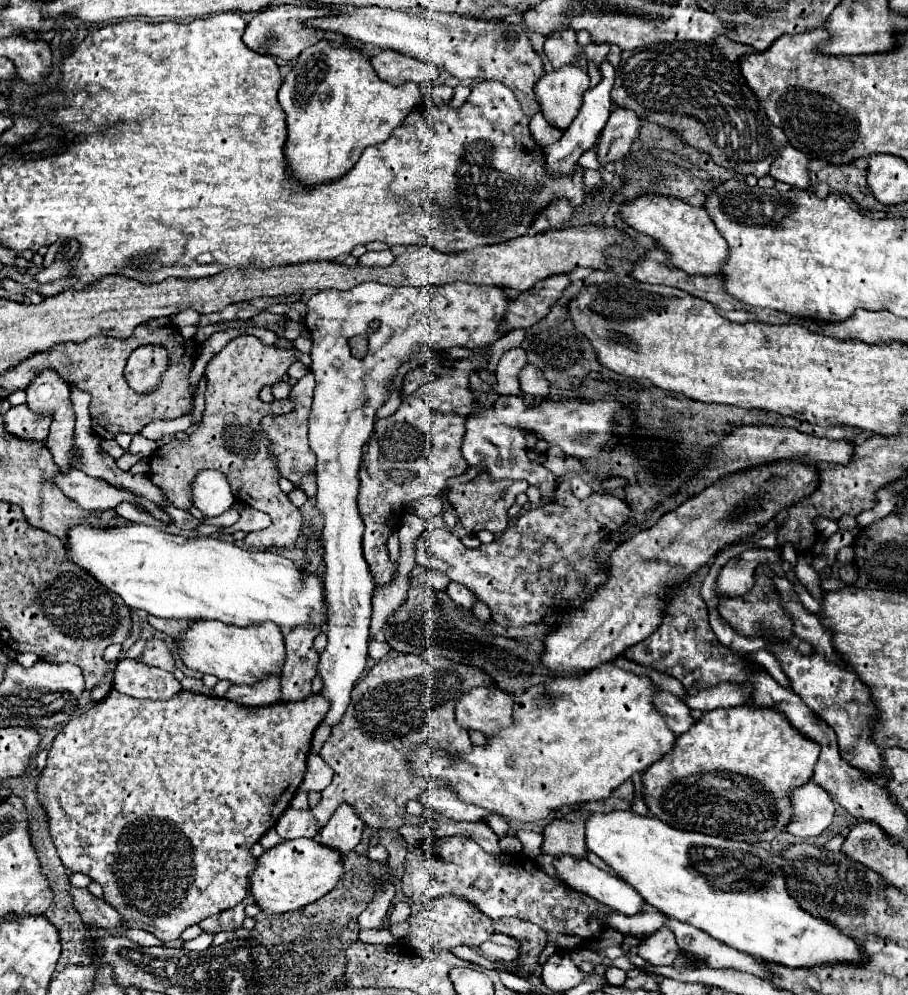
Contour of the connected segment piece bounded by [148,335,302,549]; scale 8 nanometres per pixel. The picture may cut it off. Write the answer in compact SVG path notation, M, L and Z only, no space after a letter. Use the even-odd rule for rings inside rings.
M240 335L216 353L206 365L206 409L200 427L190 433L186 441L172 441L158 447L150 457L148 477L164 489L168 499L178 509L192 507L192 479L204 469L222 471L238 501L264 511L272 517L272 525L264 531L248 533L244 543L248 549L292 549L302 533L302 513L290 501L290 497L278 487L278 471L274 459L266 453L268 439L262 435L260 419L270 413L292 411L292 401L282 399L274 403L262 403L258 393L270 383L278 383L288 367L296 361L294 351L284 351L274 345L264 345L254 335Z

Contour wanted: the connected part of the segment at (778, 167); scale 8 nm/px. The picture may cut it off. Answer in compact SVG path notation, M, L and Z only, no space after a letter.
M786 145L780 149L780 155L774 159L770 167L770 177L782 183L788 183L792 187L806 189L810 185L806 165L808 165L808 159L804 157L804 153Z

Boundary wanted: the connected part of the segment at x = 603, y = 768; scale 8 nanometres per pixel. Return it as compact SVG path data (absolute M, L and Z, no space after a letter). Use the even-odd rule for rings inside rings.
M602 663L580 677L552 679L514 697L514 725L490 737L486 749L472 747L470 753L448 757L444 751L434 751L424 743L410 755L412 771L424 777L442 777L450 781L450 787L458 791L462 801L476 803L516 821L538 821L562 805L606 799L634 773L644 773L652 763L674 749L676 735L668 729L666 717L654 707L656 691L658 687L648 675L636 675L614 663Z

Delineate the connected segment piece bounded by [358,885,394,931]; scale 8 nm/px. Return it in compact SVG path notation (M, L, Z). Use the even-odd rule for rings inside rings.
M386 885L382 891L378 891L374 895L374 901L368 905L368 909L358 917L360 931L364 931L364 929L382 929L392 899L394 899L394 887L392 885Z

